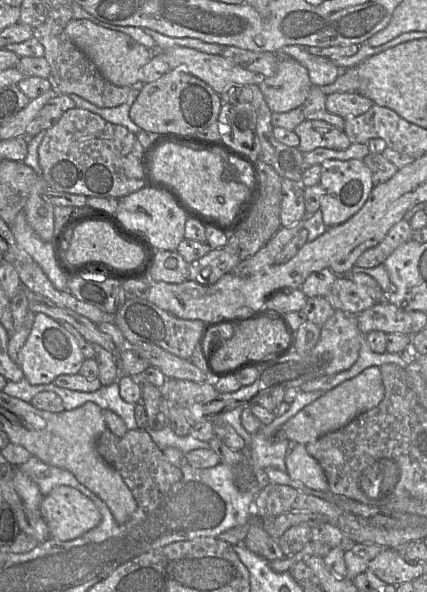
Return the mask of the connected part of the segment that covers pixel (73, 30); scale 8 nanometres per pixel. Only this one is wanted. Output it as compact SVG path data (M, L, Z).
M72 18L65 27L65 34L95 64L101 75L118 87L140 85L141 70L152 57L152 51L137 43L130 36L98 26L86 19Z

